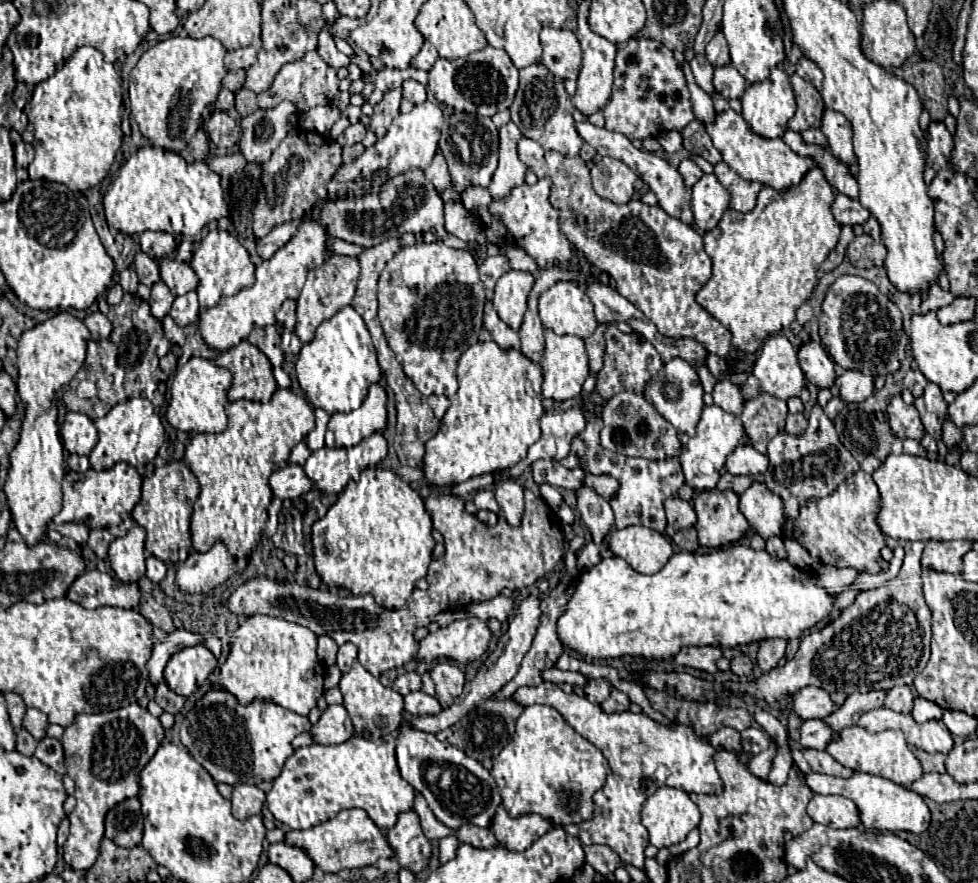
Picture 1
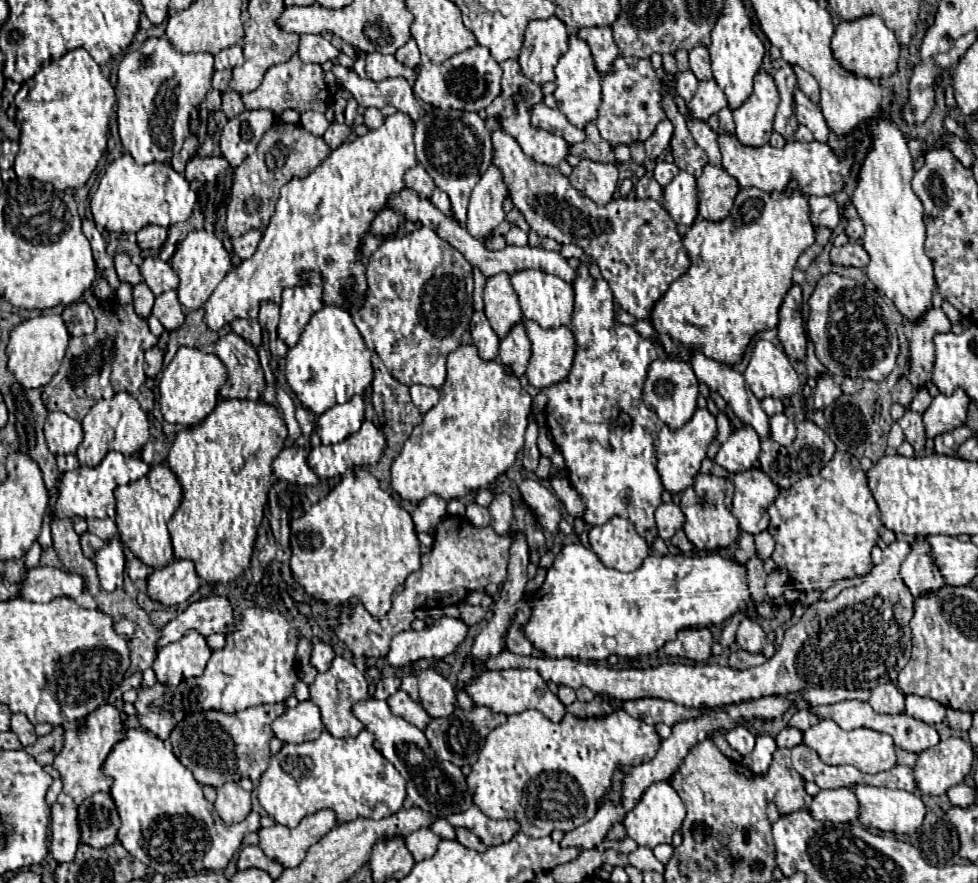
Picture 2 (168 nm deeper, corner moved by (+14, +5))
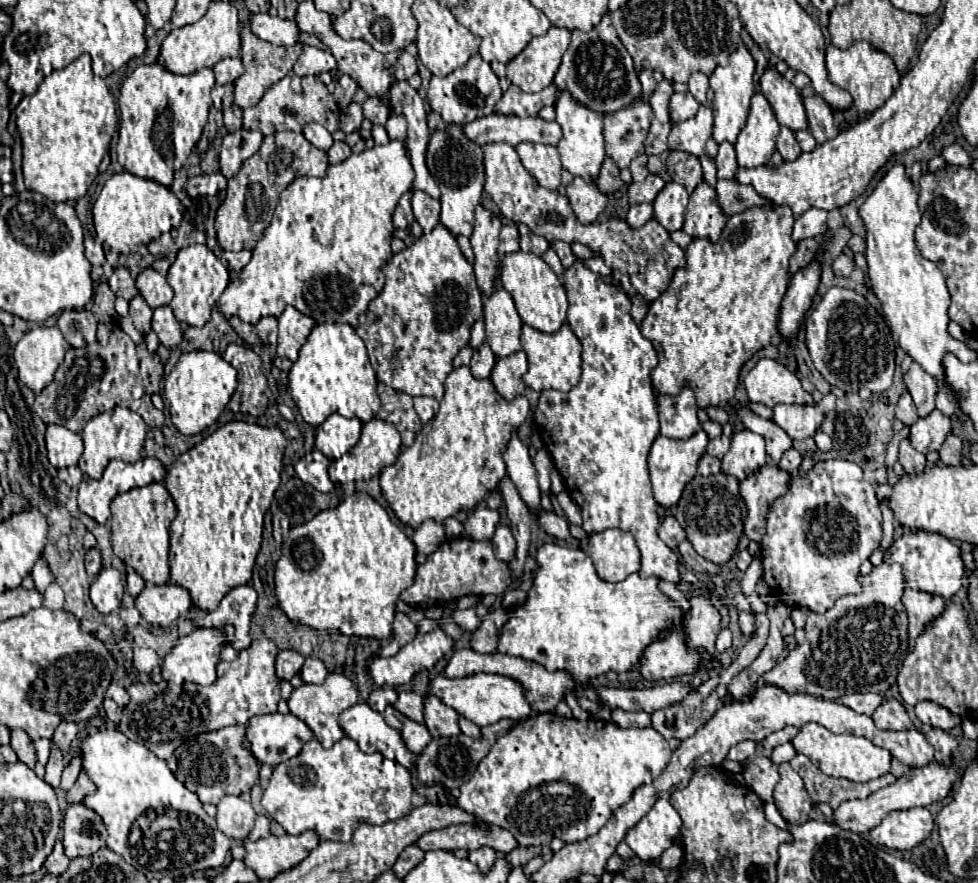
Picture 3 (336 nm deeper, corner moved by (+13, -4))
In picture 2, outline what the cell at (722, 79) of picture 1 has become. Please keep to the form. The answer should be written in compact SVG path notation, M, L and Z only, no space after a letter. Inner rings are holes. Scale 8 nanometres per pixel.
M708 79L698 83L698 91L690 101L690 111L696 119L706 121L710 115L718 113L726 105L728 105L728 99L724 97L722 89L716 85L714 79Z

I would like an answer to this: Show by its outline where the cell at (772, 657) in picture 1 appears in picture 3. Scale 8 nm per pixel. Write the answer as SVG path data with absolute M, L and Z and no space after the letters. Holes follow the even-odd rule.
M739 612L739 626L745 636L751 636L755 630L755 618L751 612Z

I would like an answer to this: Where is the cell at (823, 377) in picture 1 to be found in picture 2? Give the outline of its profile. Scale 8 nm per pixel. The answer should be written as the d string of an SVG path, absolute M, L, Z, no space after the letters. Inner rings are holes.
M792 285L780 307L780 323L778 323L778 339L792 361L806 359L806 333L800 315L800 305L802 305L802 289L798 285Z

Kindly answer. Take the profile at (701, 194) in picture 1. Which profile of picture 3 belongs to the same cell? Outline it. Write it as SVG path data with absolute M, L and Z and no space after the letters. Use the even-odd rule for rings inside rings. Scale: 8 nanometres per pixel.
M667 182L665 188L661 190L661 194L657 194L657 198L653 200L653 210L655 210L653 218L667 232L681 230L683 220L685 220L687 202L689 202L689 194L687 194L685 186L677 184L677 182Z

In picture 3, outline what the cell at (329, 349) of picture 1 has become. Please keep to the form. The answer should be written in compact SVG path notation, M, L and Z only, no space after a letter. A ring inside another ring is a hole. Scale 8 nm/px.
M317 324L299 350L299 360L289 370L289 392L311 426L319 426L327 416L339 412L345 418L369 422L379 412L377 378L371 368L363 340L349 324Z

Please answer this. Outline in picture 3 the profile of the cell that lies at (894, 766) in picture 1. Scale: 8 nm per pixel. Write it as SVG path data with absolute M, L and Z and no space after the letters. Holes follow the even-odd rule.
M815 722L801 726L799 734L791 740L791 744L795 746L795 750L799 754L805 754L823 774L835 776L835 778L847 778L853 782L869 782L873 778L879 778L879 776L887 774L889 766L891 766L891 754L887 750L875 746L867 738L853 736L853 734L839 736Z

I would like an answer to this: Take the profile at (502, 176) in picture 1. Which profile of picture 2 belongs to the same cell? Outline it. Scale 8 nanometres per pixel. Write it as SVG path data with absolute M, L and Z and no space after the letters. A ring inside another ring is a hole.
M492 163L480 177L470 197L466 229L472 237L486 241L486 235L504 221L506 213L502 205L506 195L508 187L504 185L504 173L500 173L500 169Z

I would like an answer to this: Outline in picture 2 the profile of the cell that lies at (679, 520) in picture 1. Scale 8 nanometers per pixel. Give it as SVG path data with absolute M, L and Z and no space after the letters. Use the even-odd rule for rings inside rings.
M662 503L656 509L656 525L658 525L658 535L664 541L670 541L672 535L684 525L684 513L676 503Z

